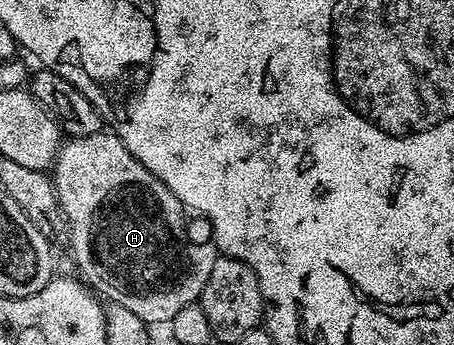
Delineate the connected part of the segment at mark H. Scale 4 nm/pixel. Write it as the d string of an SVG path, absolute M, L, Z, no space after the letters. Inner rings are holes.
M104 130L97 134L89 134L88 136L72 136L60 147L58 154L55 156L53 165L53 179L55 189L57 190L57 198L63 207L63 218L65 221L65 232L69 237L71 235L71 248L75 251L75 260L79 263L79 268L83 271L82 279L100 297L106 298L112 304L120 304L125 306L125 310L133 310L133 314L137 314L137 318L141 318L148 326L156 326L155 324L170 325L173 314L178 314L190 304L196 303L200 294L205 290L205 282L209 282L209 270L213 270L213 262L217 255L214 247L208 248L191 248L191 244L187 241L187 220L185 209L181 201L172 194L169 186L165 186L154 176L149 170L145 170L145 166L141 166L141 162L137 162L137 158L133 158L133 154L129 154L129 150L118 136L110 130Z

